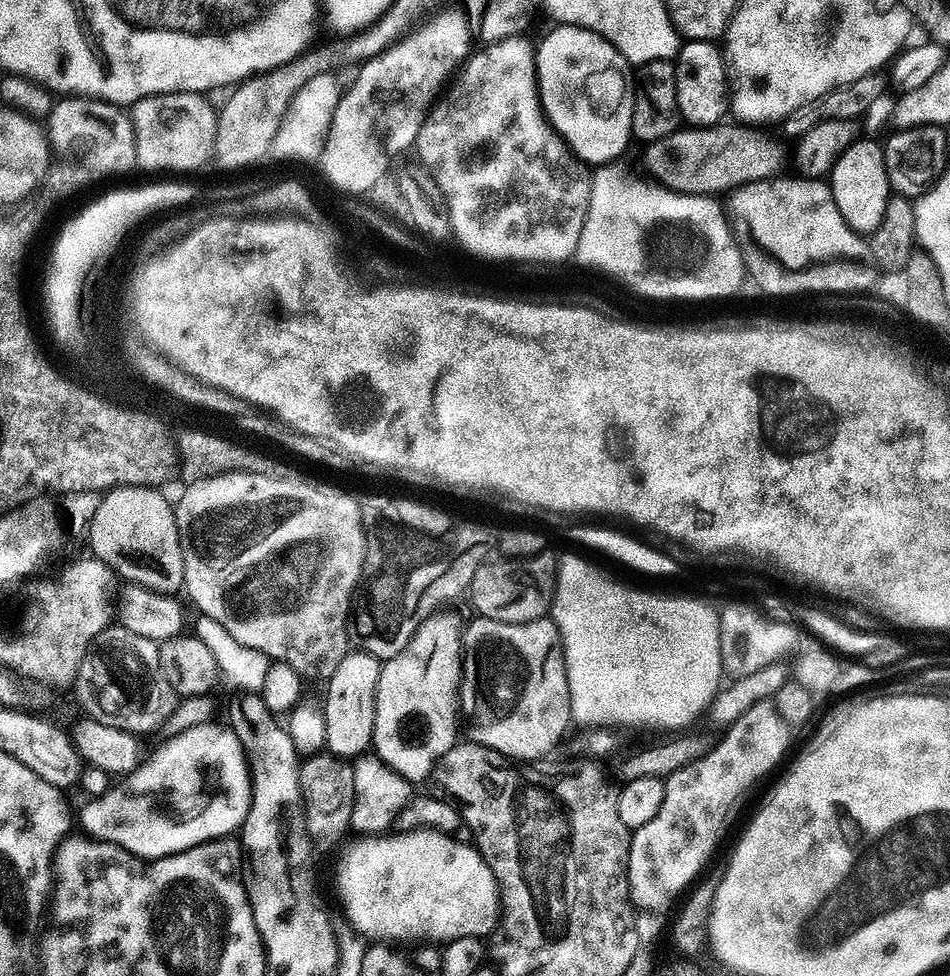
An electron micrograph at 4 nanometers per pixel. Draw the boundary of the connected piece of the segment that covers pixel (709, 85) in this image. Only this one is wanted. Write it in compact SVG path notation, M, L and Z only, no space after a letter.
M684 40L674 63L674 86L678 89L681 121L694 128L710 128L721 123L730 112L728 65L724 63L721 45L711 40Z

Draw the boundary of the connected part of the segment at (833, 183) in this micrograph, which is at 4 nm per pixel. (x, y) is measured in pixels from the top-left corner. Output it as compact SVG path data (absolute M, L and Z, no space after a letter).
M856 139L833 162L830 171L830 187L834 194L834 202L838 206L844 221L851 226L852 231L861 234L875 232L886 214L886 202L890 195L883 147L879 143L875 144L872 140Z

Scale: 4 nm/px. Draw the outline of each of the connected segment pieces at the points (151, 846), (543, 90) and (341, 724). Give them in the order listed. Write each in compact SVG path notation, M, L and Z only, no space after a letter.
M205 722L199 728L191 728L163 741L149 764L141 763L136 771L127 773L106 794L89 799L88 805L78 812L78 824L84 827L81 829L93 839L116 844L144 860L174 856L177 852L197 848L199 844L239 833L252 806L250 763L231 727L224 725L223 728L216 723Z
M556 24L541 38L536 50L536 84L540 87L540 104L549 123L580 160L589 166L611 164L619 161L620 155L633 139L632 115L634 114L634 68L626 57L606 38L578 26Z
M350 650L328 678L326 702L322 707L326 746L334 755L355 758L370 747L376 718L377 688L382 662L363 650Z

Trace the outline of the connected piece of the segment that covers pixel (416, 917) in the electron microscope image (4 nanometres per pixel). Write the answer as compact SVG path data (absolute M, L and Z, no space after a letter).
M418 828L414 832L393 831L391 834L360 834L355 837L340 852L340 857L336 860L336 896L340 899L340 904L344 907L342 916L357 934L368 942L387 942L392 946L408 944L411 940L429 940L432 944L443 946L451 943L452 940L475 936L477 938L488 938L488 935L498 928L500 918L500 892L496 889L496 879L486 866L486 862L480 857L480 852L471 843L463 844L460 840L455 840L455 835L438 832L435 828Z

